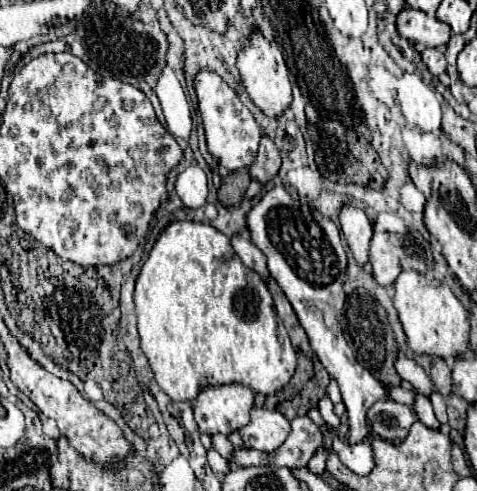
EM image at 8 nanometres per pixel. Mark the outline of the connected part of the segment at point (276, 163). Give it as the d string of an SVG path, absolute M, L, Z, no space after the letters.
M262 135L256 161L250 165L250 175L264 185L278 173L278 169L280 169L280 153L278 153L274 141L270 141L270 137Z

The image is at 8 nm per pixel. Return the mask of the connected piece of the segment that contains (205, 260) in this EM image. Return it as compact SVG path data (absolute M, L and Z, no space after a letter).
M172 221L158 235L138 273L134 303L142 351L150 361L158 385L174 401L194 401L200 387L222 383L242 383L264 395L276 393L290 381L296 369L296 351L282 319L276 315L264 279L242 265L230 247L230 239L210 223Z

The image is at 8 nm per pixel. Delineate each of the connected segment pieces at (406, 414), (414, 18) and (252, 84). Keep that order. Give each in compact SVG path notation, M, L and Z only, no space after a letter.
M376 401L368 409L368 421L372 423L372 433L378 433L380 439L402 441L410 431L410 425L416 421L416 415L408 405L394 401Z
M404 9L396 19L396 29L410 43L422 43L426 47L444 47L450 39L450 27L446 23L442 23L434 17L428 17L426 13L418 13L418 9Z
M252 31L248 37L248 43L238 53L236 67L242 77L242 85L246 87L250 99L268 115L280 115L292 101L292 84L289 79L289 69L282 59L282 53L278 45L264 37L260 31Z

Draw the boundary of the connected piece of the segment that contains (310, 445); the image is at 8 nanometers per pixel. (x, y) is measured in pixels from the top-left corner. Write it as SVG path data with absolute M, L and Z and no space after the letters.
M296 417L292 421L292 431L284 445L274 453L262 453L254 449L234 449L234 457L228 459L228 465L250 467L250 465L276 465L276 467L304 467L308 461L322 449L324 433L310 417Z

